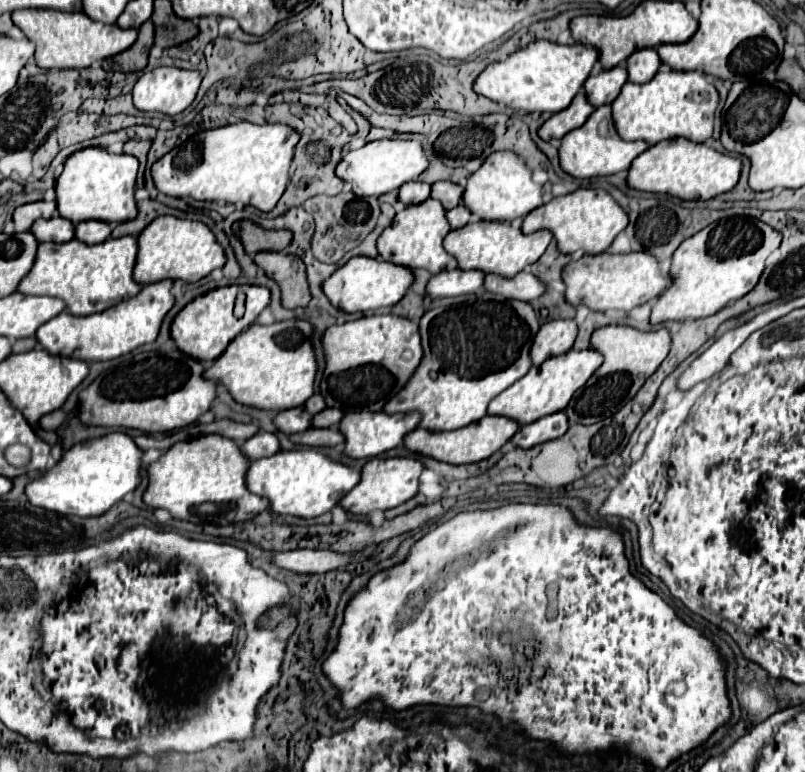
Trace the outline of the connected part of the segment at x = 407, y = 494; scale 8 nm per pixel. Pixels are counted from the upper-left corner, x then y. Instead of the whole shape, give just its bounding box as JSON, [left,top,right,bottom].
[338,458,424,516]

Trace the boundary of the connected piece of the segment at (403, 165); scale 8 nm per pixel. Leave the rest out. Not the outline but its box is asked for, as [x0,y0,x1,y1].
[336,138,428,196]

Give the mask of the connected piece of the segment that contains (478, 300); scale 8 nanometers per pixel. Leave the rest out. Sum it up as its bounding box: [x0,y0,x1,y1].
[382,292,540,432]

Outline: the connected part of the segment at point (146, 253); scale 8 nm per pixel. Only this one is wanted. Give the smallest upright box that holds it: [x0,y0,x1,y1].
[134,216,226,284]

